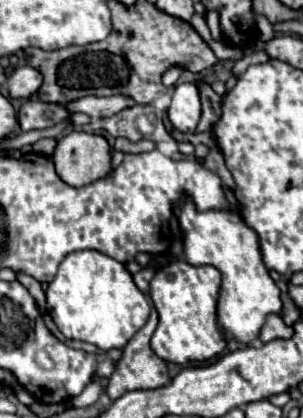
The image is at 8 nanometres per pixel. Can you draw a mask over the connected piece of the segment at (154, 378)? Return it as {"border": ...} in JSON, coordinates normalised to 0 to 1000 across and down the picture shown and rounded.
{"border":[[[512,737],[498,742],[498,756],[485,766],[485,775],[419,818],[419,828],[406,833],[406,852],[399,861],[386,866],[386,880],[360,909],[360,923],[353,923],[353,947],[366,952],[366,962],[380,962],[393,947],[406,947],[413,938],[432,938],[432,933],[512,933],[512,928],[531,928],[545,923],[564,904],[558,904],[558,890],[551,890],[551,866],[531,861],[518,847],[505,847],[498,828],[492,828],[492,809],[505,804],[518,785],[518,746]]]}

